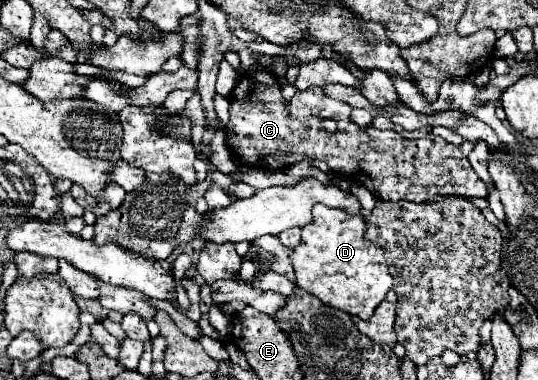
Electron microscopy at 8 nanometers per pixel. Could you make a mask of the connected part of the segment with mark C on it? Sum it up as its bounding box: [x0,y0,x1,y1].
[226,67,487,203]

